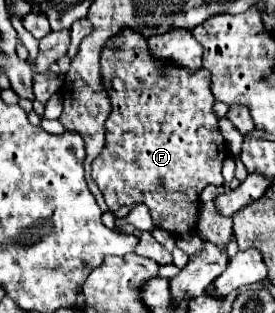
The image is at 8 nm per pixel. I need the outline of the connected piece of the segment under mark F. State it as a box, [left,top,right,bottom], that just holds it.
[93,29,227,233]

